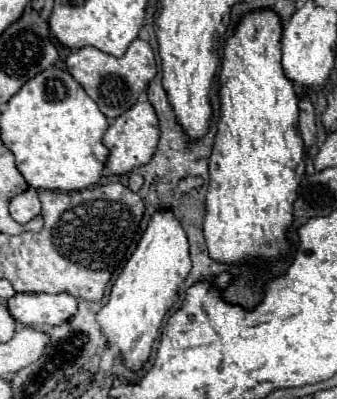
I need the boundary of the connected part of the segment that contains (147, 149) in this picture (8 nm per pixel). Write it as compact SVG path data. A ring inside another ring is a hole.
M138 101L126 113L116 117L104 135L104 145L110 149L106 167L116 175L124 175L134 167L146 165L156 153L156 145L158 145L158 117L150 101Z

